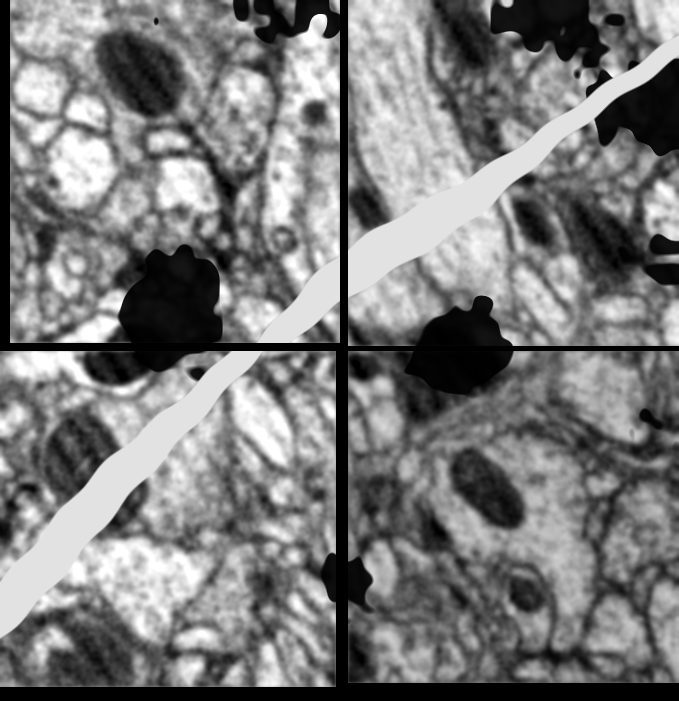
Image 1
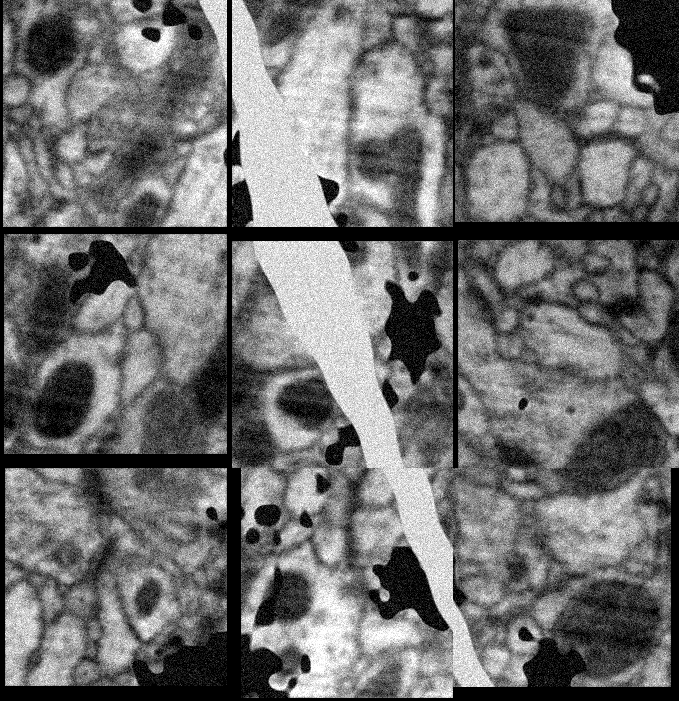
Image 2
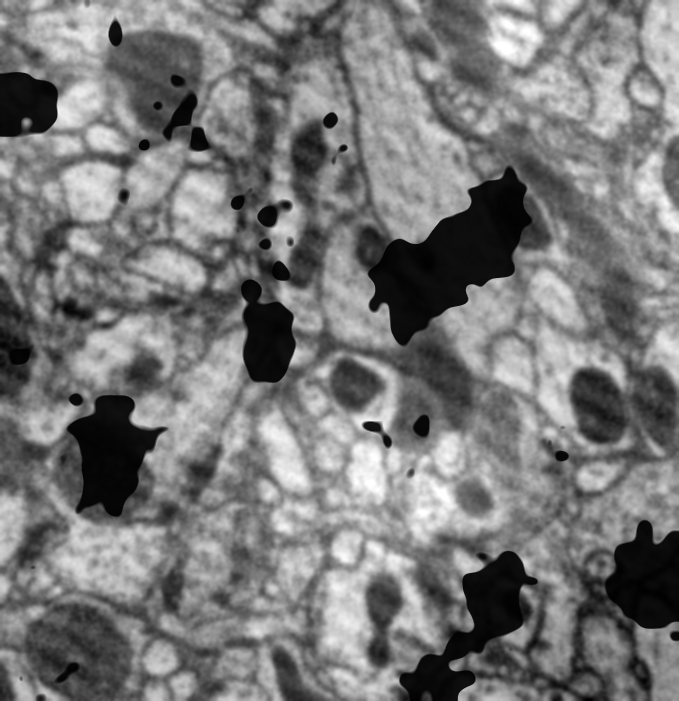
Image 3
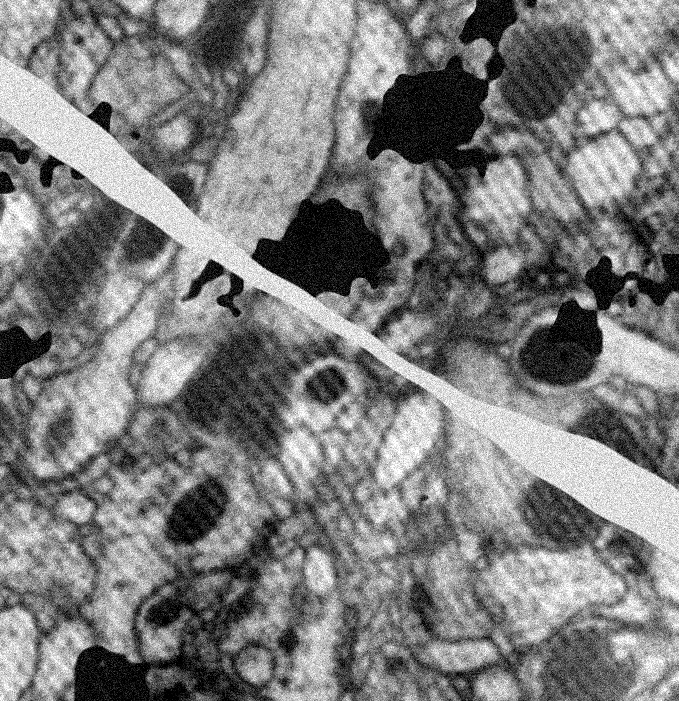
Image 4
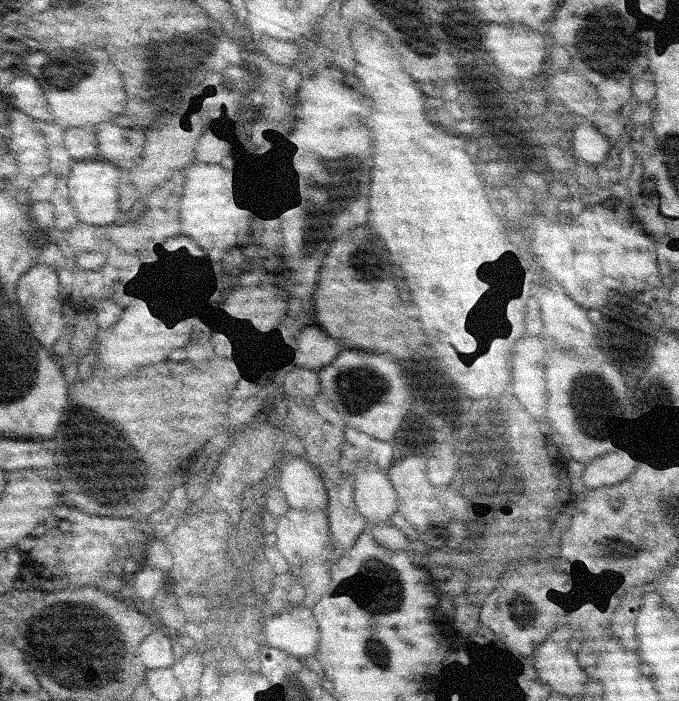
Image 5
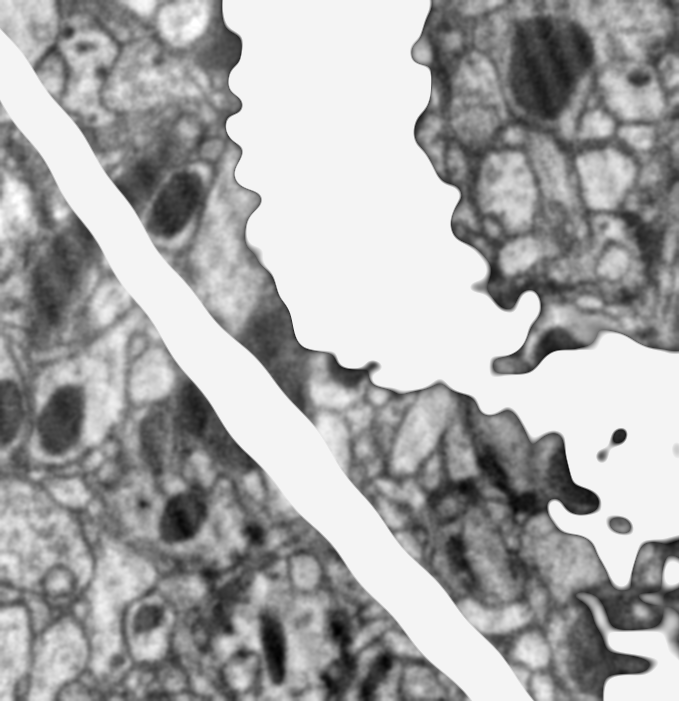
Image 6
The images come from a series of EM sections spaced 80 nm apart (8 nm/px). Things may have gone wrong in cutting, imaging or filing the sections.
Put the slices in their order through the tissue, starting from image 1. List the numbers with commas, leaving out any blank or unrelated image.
1, 4, 6, 3, 2, 5

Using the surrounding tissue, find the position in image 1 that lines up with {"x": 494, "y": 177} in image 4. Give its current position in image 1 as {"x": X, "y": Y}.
{"x": 194, "y": 174}

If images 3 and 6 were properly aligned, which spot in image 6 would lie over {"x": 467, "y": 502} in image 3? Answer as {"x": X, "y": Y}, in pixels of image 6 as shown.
{"x": 188, "y": 520}

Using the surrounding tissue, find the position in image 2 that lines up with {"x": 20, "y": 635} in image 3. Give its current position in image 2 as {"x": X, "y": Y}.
{"x": 662, "y": 615}

